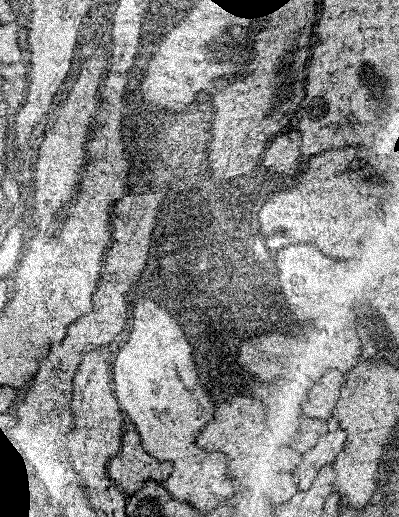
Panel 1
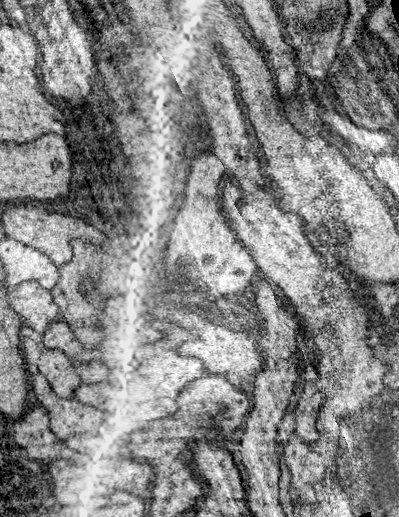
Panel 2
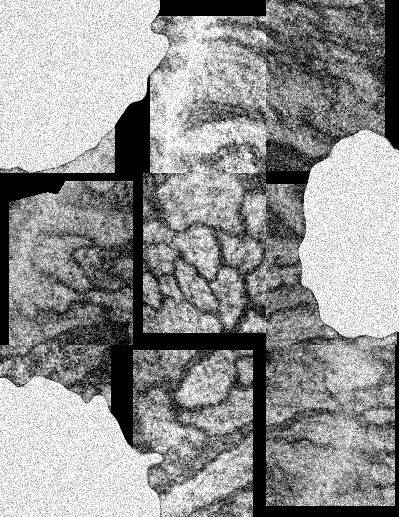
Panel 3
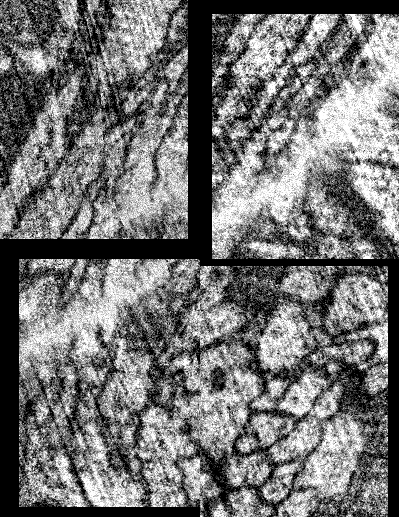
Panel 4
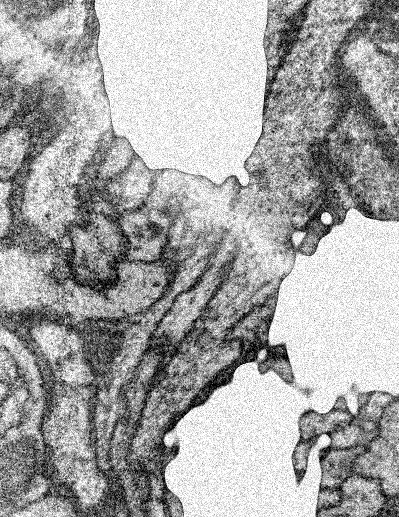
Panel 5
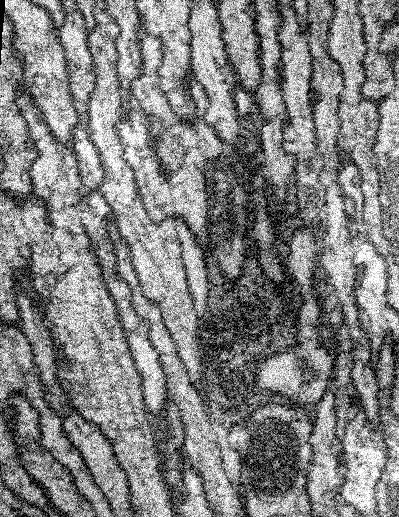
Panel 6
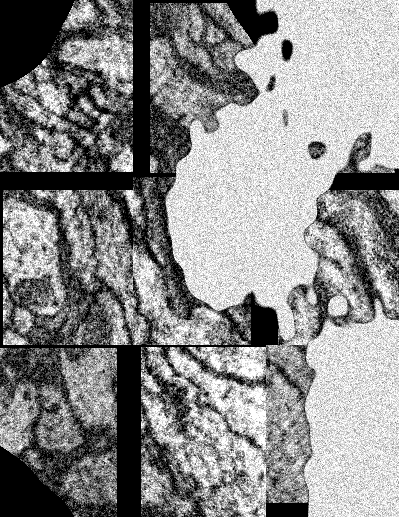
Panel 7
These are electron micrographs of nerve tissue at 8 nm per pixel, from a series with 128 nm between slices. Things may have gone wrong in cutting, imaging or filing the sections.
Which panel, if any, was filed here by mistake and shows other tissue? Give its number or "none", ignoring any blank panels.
6

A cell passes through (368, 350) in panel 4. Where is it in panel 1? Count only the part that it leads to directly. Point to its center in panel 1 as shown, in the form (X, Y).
(323, 398)

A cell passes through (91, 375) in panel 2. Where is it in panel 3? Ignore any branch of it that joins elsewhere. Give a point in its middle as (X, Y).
(171, 286)

